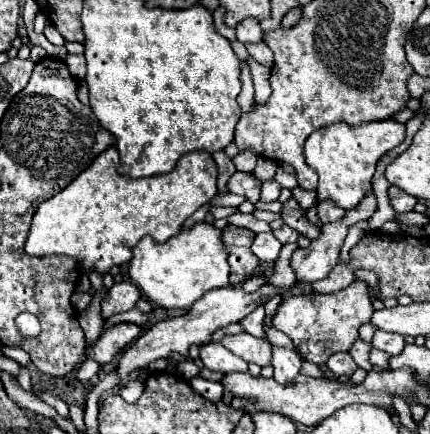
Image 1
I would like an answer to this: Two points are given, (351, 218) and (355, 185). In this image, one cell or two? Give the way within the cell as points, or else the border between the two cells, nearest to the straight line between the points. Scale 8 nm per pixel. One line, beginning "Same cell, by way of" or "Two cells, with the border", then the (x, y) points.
Two cells, with the border (346, 210), (357, 208), (357, 205), (360, 205), (360, 202), (364, 200), (364, 198), (368, 196), (370, 192), (372, 192)

